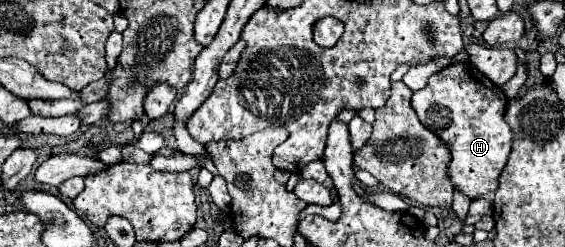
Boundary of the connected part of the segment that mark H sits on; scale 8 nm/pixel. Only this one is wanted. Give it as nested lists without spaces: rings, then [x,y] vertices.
[[[452,63],[444,67],[440,73],[428,79],[428,85],[424,89],[418,89],[412,95],[412,109],[416,111],[420,123],[428,127],[432,133],[436,133],[450,149],[452,159],[446,171],[452,185],[470,199],[480,199],[498,189],[498,177],[502,167],[506,165],[506,159],[510,155],[510,143],[512,143],[512,131],[504,121],[506,103],[508,99],[504,91],[498,87],[488,87],[488,81],[482,79],[468,63]]]

